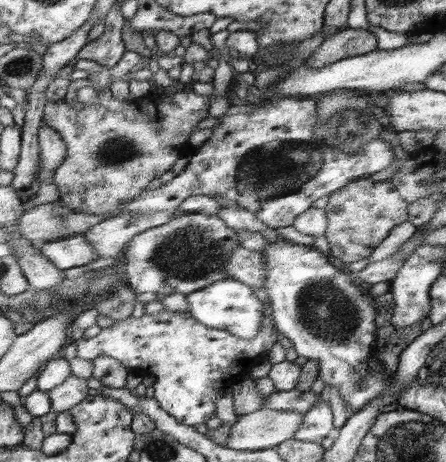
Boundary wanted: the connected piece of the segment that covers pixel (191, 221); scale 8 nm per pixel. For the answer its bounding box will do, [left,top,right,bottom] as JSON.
[120,208,240,305]

